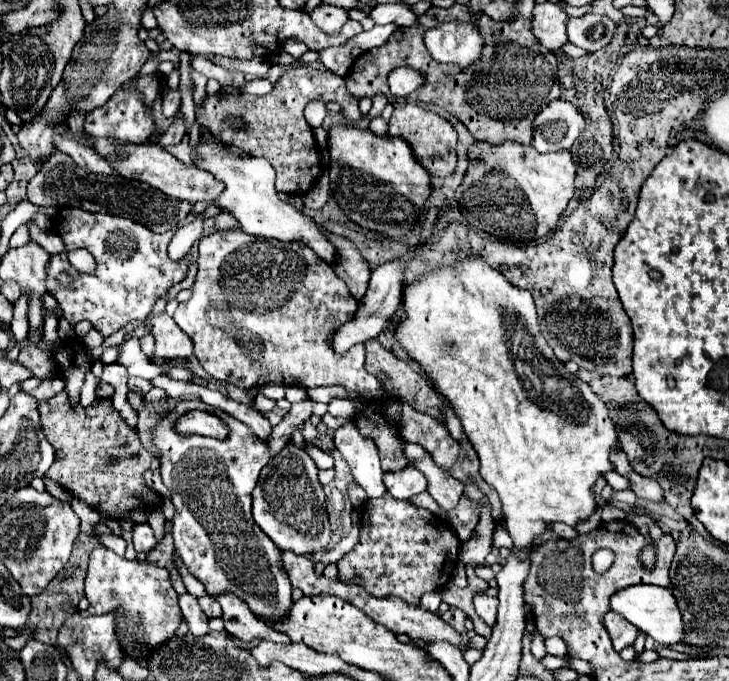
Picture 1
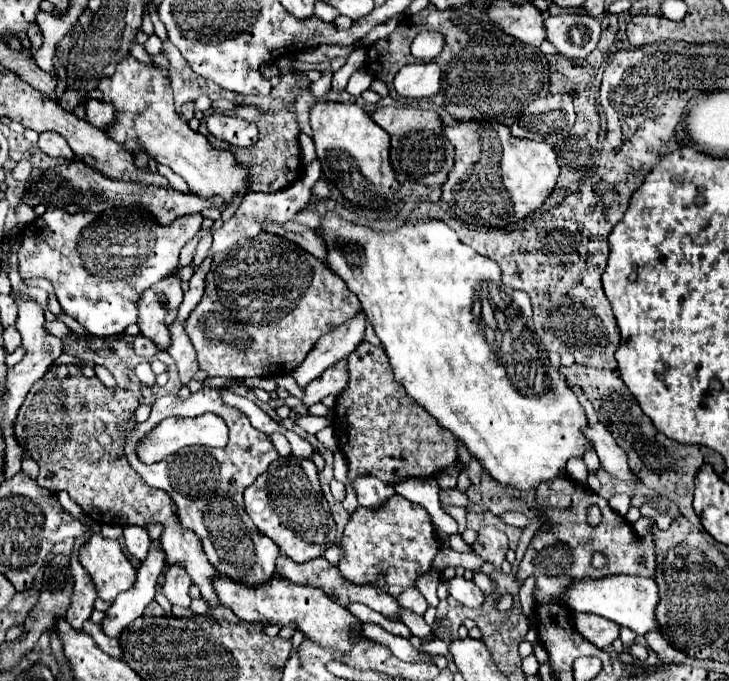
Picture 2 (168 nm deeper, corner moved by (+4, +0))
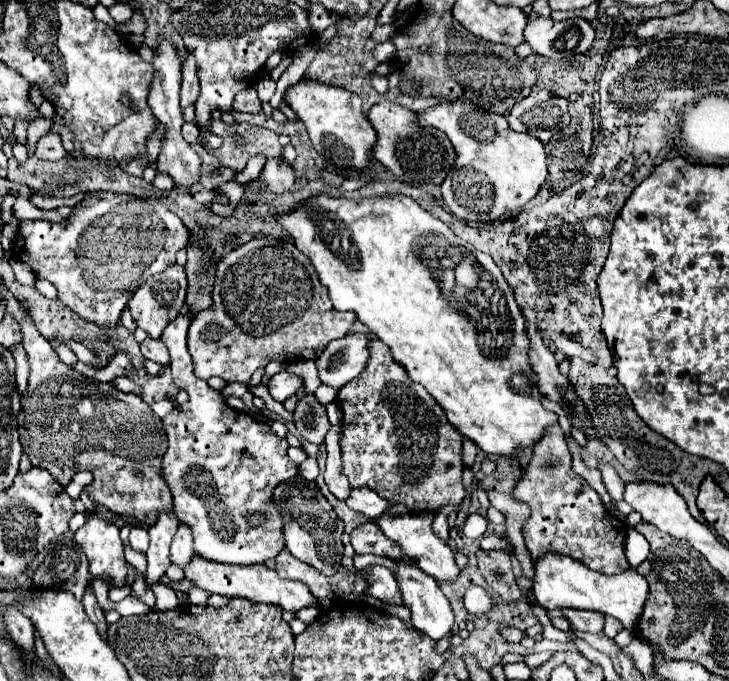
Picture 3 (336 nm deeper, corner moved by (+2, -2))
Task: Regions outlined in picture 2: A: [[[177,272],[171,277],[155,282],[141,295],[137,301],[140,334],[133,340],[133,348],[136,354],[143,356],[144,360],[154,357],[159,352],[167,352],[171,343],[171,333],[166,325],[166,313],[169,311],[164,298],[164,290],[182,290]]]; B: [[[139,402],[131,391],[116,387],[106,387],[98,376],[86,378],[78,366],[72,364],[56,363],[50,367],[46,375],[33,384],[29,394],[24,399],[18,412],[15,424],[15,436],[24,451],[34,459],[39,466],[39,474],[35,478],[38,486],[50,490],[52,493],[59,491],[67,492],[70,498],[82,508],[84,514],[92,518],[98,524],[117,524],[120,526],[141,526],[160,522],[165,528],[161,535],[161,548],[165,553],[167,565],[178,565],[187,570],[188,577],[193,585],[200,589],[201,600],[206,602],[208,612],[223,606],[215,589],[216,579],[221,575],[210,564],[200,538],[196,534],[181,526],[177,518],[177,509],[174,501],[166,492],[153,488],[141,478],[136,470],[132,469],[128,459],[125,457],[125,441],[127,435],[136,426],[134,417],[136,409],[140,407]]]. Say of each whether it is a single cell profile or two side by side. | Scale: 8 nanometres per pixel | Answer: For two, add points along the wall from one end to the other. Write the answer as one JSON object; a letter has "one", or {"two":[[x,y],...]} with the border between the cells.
{"A":{"two":[[140,333],[148,337],[160,351]]},"B":"one"}

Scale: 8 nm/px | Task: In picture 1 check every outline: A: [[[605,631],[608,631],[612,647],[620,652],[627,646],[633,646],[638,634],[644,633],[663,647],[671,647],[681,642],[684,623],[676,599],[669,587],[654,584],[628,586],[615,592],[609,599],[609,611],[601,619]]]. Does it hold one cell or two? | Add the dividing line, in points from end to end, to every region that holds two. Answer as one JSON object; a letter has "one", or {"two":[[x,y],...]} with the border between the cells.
{"A":{"two":[[609,611],[623,616],[641,632]]}}

